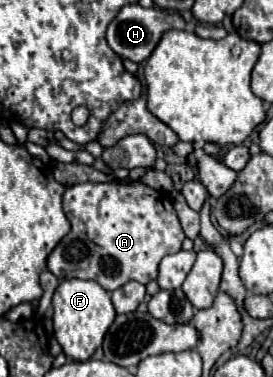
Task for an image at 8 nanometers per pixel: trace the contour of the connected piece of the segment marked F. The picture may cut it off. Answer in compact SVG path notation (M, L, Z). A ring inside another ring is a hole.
M63 280L55 288L53 294L53 330L55 338L63 348L63 354L69 360L89 360L93 352L101 346L101 340L115 320L115 308L111 302L111 294L103 290L93 280Z

